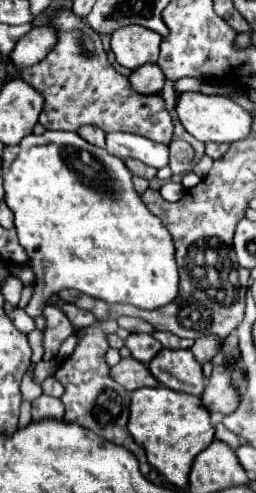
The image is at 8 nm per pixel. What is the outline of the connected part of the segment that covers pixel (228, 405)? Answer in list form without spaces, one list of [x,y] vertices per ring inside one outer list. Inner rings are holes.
[[[218,352],[216,358],[212,360],[212,364],[216,364],[216,366],[214,366],[212,378],[210,378],[208,386],[204,388],[204,394],[200,400],[208,412],[230,414],[236,410],[236,406],[240,402],[240,394],[230,384],[230,368],[226,370],[224,366],[220,366],[220,364],[226,364],[224,352]]]

